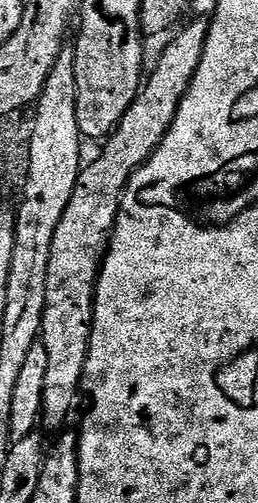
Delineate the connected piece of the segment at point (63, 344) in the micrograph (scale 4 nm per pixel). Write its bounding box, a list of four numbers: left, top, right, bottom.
[39,22,209,432]

